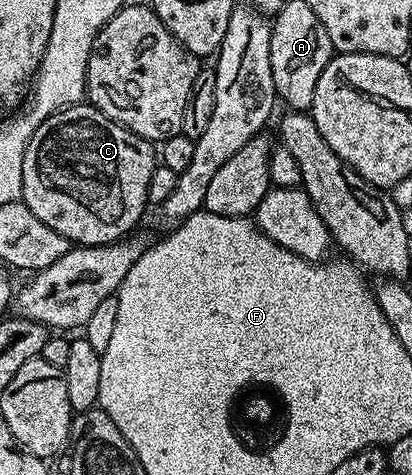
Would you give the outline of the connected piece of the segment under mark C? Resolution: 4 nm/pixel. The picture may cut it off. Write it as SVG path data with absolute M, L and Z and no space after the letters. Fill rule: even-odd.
M88 102L72 104L70 108L64 108L47 117L47 119L38 126L35 130L35 134L29 140L27 150L23 154L21 200L29 207L31 214L35 214L35 218L39 218L39 222L47 222L47 226L51 226L51 230L55 230L63 238L67 238L70 245L94 248L100 244L113 244L116 240L128 237L130 233L136 229L133 227L140 222L141 215L144 214L145 208L147 209L147 205L149 204L147 186L151 186L151 174L155 174L155 170L158 166L159 152L155 147L154 141L143 138L131 130L127 130L119 122L107 118L107 114L103 114L98 108L93 107L93 105Z

